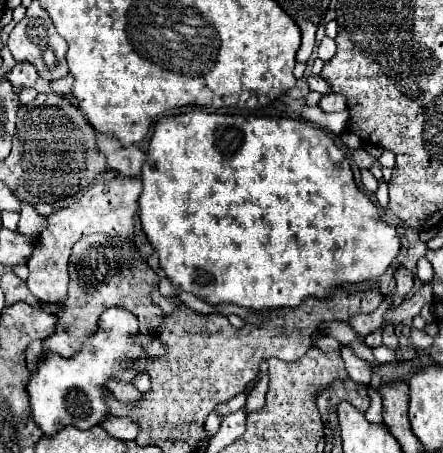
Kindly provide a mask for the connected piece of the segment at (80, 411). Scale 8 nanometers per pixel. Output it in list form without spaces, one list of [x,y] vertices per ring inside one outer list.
[[[110,307],[100,315],[100,329],[90,339],[90,343],[82,347],[80,355],[70,359],[54,353],[38,355],[36,369],[30,371],[26,383],[26,393],[32,407],[32,419],[44,435],[54,435],[66,425],[90,429],[102,419],[110,417],[102,399],[102,389],[106,387],[108,377],[118,377],[128,383],[138,371],[148,371],[150,355],[134,345],[132,335],[136,333],[138,317],[126,309]]]

